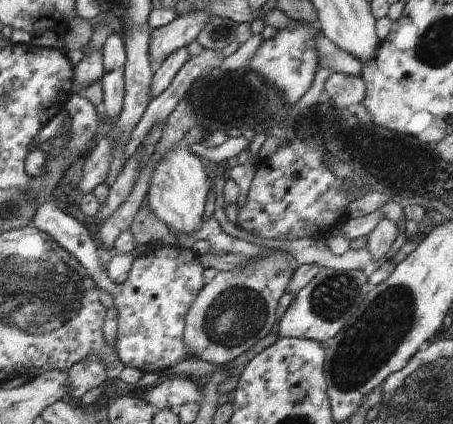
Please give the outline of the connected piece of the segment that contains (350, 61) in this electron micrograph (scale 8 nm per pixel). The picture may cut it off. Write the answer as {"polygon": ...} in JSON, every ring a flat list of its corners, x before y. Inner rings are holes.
{"polygon":[[319,27,315,33,315,43,319,53,319,67,327,67,333,74,363,75,364,63,352,53,340,49]]}

